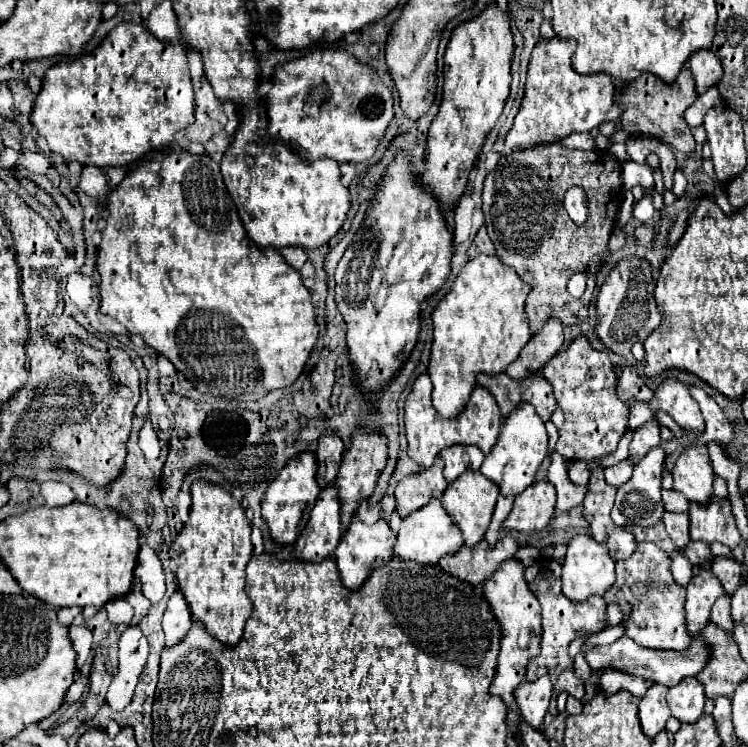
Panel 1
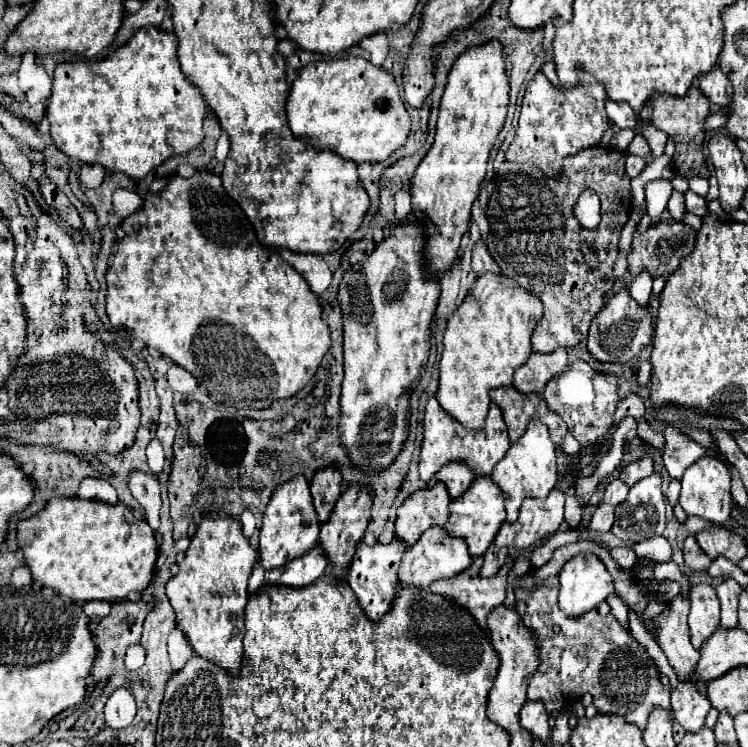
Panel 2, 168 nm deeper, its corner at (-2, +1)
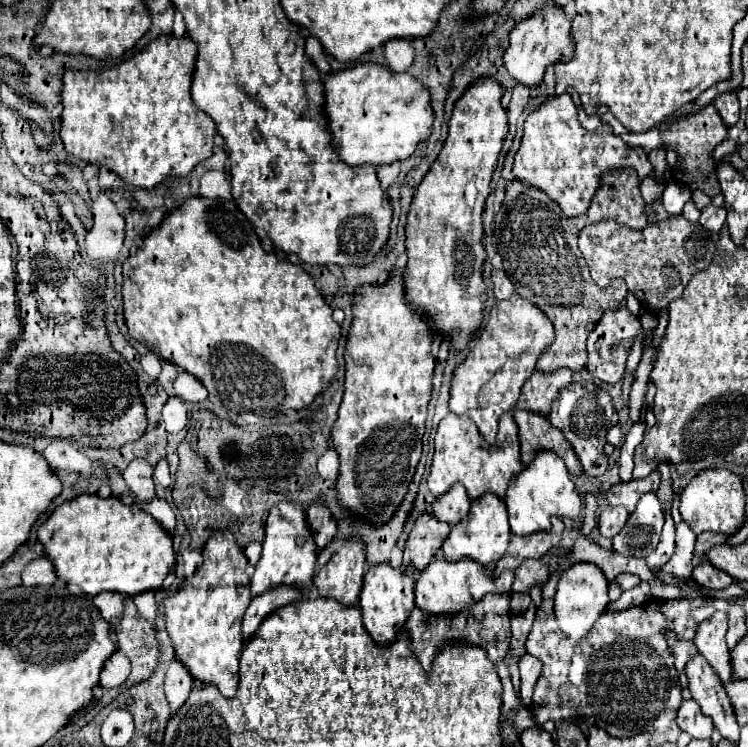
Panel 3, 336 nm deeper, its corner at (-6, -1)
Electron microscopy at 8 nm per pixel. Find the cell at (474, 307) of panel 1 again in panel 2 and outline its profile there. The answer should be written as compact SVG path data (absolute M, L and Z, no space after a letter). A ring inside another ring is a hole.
M487 272L477 276L463 304L447 320L443 334L443 352L439 360L437 402L467 430L483 428L489 410L489 390L509 386L513 368L525 364L531 354L531 332L541 318L541 300L519 288L515 280Z

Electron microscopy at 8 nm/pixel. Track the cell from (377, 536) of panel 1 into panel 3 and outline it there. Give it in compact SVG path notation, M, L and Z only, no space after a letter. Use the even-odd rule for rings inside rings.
M379 564L379 566L371 566L367 570L359 606L363 612L365 628L367 628L369 636L375 640L375 644L387 646L397 638L397 632L403 628L405 620L409 618L411 610L415 608L413 588L415 588L415 572L411 568L407 568L403 572L401 568L391 568L389 564Z

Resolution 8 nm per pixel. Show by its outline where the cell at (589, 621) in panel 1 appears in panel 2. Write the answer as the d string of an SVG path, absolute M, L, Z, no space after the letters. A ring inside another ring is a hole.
M535 570L527 572L515 588L515 598L525 600L527 606L523 622L537 632L541 650L541 664L527 696L531 700L545 700L547 712L555 712L555 704L567 704L567 700L589 692L597 712L627 716L631 724L637 724L643 730L651 708L671 706L669 688L659 680L659 668L645 648L619 626L607 602L599 604L589 614L569 618L559 612L557 592L557 580L545 578L543 584L537 584Z

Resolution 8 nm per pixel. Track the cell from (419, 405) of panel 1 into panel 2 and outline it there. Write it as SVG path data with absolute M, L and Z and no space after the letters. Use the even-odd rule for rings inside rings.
M429 398L425 406L425 414L423 414L423 442L421 442L421 452L419 452L421 480L429 482L433 474L449 460L465 460L477 476L489 476L491 468L505 456L509 446L511 442L507 436L507 426L503 422L501 408L497 404L491 404L485 426L481 430L470 432L449 416L435 398Z

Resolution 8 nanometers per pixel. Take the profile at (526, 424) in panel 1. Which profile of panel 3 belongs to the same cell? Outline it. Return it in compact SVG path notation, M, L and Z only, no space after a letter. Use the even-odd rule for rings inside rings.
M537 452L535 460L525 466L525 470L513 478L507 496L505 496L511 532L515 536L529 536L535 532L549 532L551 518L557 516L561 520L579 520L581 518L581 496L575 490L575 484L569 478L569 472L561 458L553 452Z

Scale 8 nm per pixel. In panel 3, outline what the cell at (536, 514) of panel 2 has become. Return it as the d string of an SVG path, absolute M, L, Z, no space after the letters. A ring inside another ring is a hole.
M563 522L561 528L553 528L549 534L547 532L537 532L527 538L511 536L511 544L507 548L507 554L497 562L495 574L503 570L515 570L523 560L539 560L543 558L551 548L557 548L561 542L563 534Z

